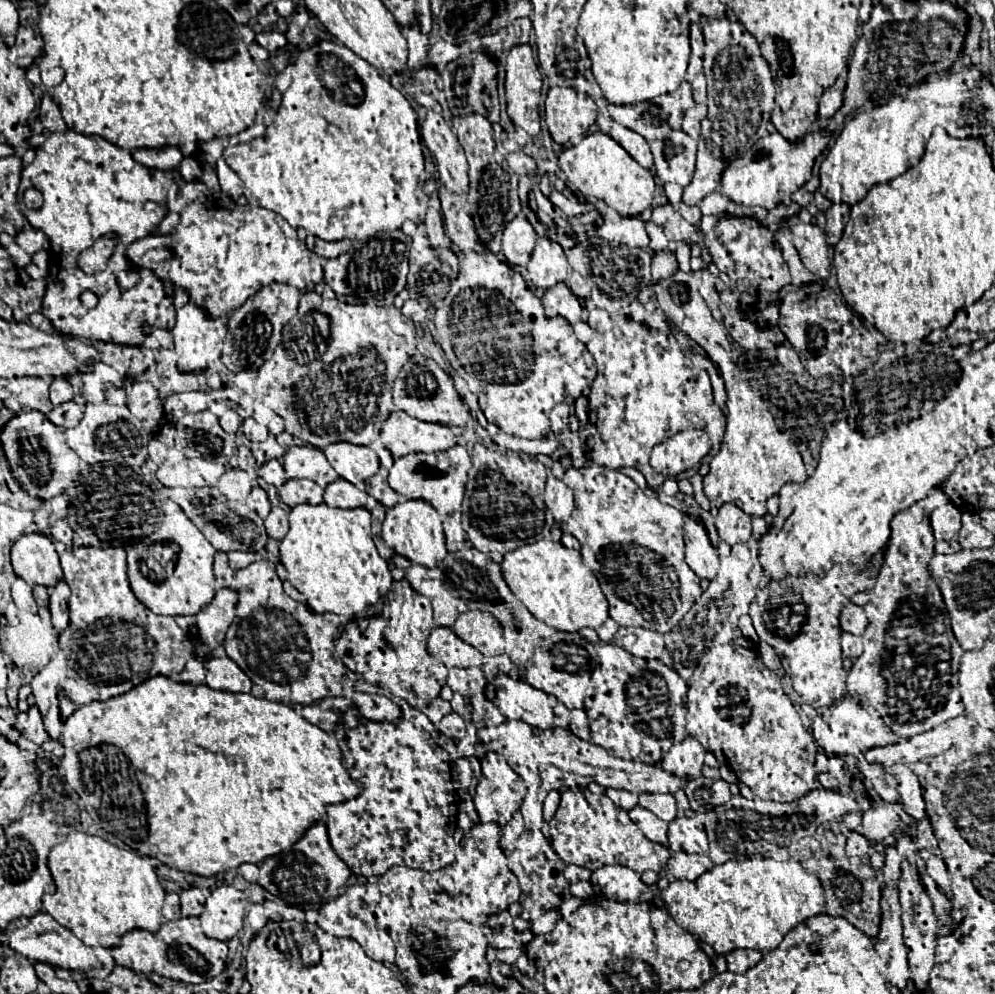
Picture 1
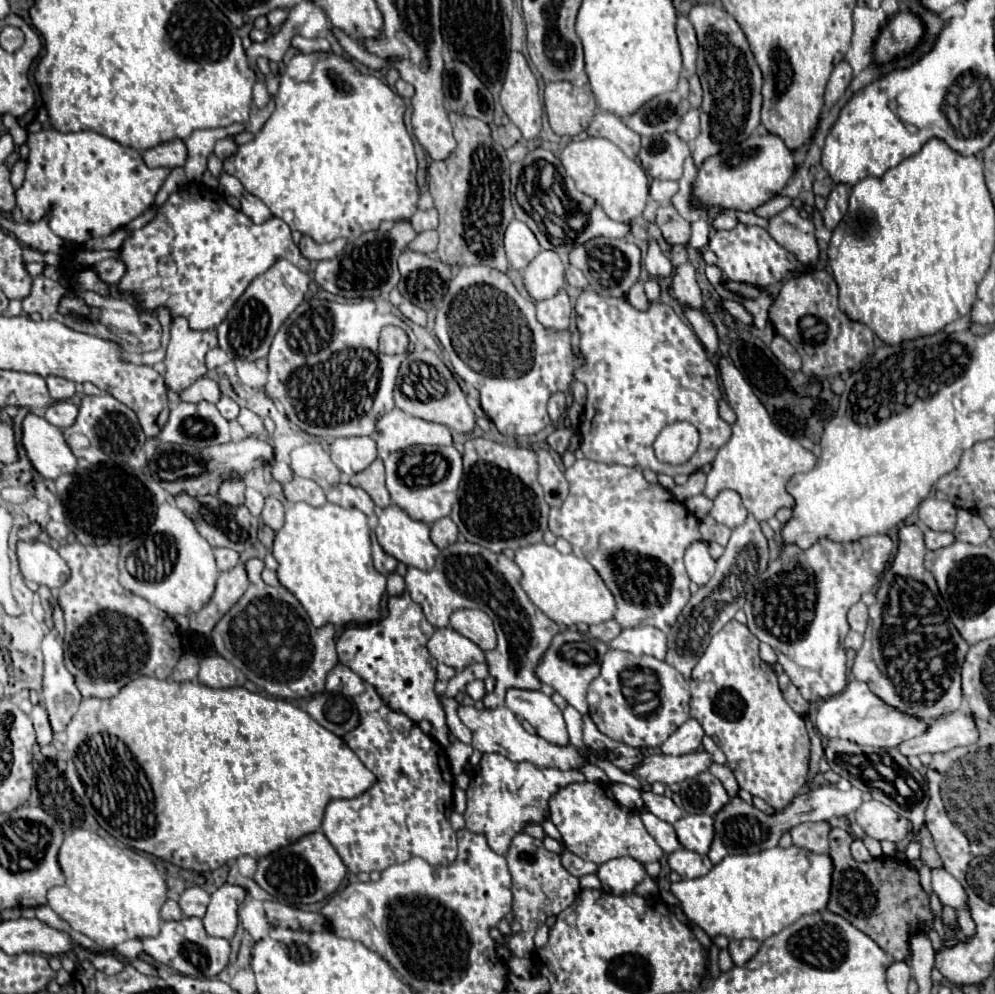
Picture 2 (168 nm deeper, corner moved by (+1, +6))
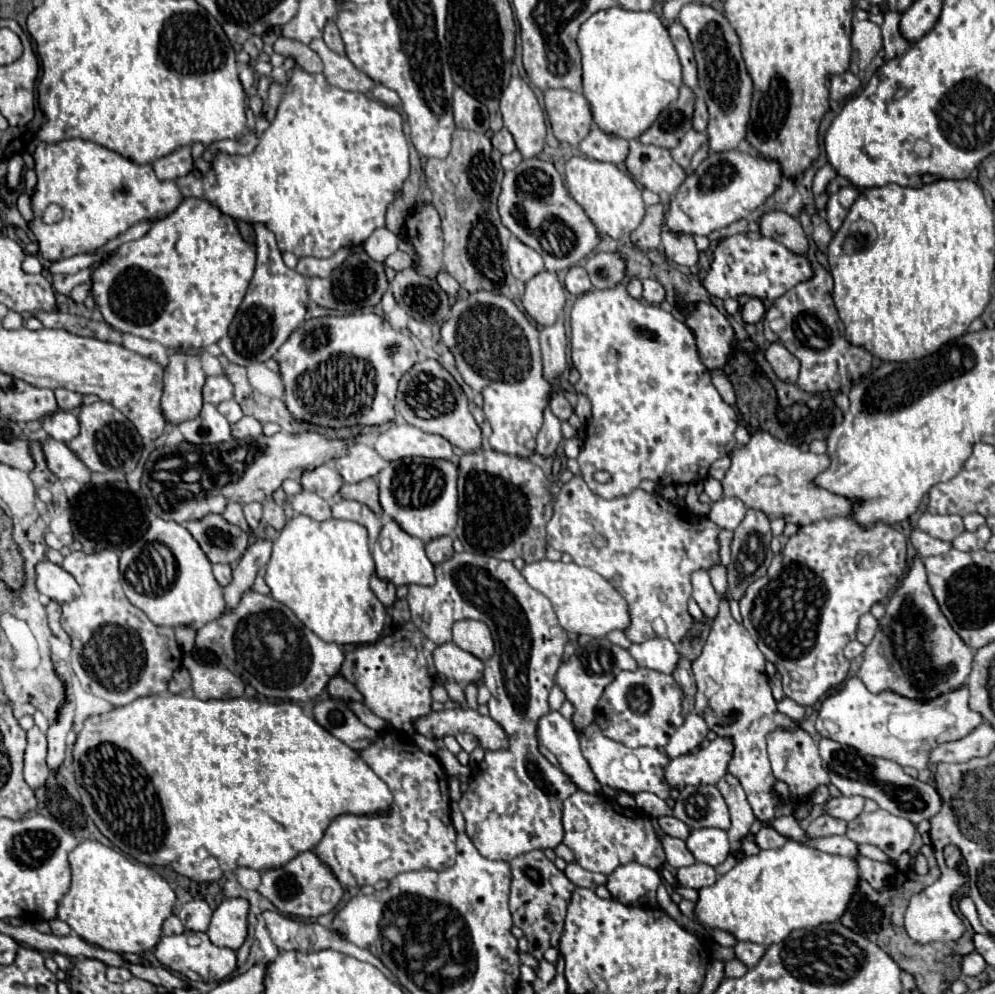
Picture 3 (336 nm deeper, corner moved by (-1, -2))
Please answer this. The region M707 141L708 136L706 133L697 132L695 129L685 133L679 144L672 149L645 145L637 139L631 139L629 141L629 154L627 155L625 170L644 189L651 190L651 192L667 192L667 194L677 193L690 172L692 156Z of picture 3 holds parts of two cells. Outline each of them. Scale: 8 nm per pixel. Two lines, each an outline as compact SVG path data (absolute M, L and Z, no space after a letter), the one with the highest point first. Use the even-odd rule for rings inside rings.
M695 129L689 130L685 133L685 136L681 138L679 144L677 144L675 148L671 149L671 155L673 156L675 162L678 162L685 171L690 172L690 162L692 156L694 156L699 148L702 147L702 144L707 141L708 136L706 133L697 132Z
M637 139L629 141L625 170L644 189L651 192L679 191L689 172L671 155L671 149L645 145Z

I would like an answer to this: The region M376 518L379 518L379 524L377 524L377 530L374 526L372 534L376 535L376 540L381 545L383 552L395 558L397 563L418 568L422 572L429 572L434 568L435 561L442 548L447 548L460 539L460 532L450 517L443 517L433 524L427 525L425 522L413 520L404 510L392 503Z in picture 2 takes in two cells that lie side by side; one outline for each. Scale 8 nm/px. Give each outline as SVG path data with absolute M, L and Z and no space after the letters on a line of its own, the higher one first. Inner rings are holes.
M394 503L390 504L383 510L383 513L376 516L379 518L377 530L375 526L372 534L376 535L378 544L381 545L383 552L397 560L397 563L405 564L405 566L418 568L422 572L429 572L434 568L435 561L439 555L439 548L430 538L430 525L425 522L418 522L408 516L404 510Z
M443 517L430 524L430 538L441 551L460 539L460 532L450 517Z

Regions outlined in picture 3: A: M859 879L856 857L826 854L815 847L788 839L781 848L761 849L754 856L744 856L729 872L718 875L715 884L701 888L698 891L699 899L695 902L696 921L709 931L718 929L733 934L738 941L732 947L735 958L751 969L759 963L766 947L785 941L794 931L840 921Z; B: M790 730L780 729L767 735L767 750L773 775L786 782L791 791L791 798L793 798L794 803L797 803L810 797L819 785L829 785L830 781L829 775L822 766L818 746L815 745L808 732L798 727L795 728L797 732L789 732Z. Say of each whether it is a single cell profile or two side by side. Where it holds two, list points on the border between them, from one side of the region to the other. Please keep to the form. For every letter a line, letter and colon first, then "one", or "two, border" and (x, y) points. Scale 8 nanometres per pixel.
A: two, border (738, 941), (752, 941), (760, 943), (765, 947)
B: one

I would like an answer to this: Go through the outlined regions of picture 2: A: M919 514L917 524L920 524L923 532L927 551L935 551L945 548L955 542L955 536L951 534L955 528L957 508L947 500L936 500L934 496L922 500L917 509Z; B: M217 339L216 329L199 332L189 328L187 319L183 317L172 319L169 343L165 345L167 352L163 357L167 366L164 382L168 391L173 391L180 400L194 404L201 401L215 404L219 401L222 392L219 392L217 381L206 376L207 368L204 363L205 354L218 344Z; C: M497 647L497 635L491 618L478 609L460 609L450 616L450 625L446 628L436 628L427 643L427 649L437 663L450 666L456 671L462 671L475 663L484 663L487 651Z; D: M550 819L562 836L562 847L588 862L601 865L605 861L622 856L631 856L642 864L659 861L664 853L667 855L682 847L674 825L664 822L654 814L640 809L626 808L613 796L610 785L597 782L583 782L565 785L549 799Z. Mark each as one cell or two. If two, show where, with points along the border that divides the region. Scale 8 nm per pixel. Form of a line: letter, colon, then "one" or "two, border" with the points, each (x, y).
A: two, border (920, 524), (924, 524), (931, 529), (950, 532)
B: two, border (205, 375), (199, 377), (178, 395)
C: two, border (449, 626), (470, 639), (484, 652)
D: two, border (641, 810), (639, 812), (640, 818), (645, 830), (664, 852)

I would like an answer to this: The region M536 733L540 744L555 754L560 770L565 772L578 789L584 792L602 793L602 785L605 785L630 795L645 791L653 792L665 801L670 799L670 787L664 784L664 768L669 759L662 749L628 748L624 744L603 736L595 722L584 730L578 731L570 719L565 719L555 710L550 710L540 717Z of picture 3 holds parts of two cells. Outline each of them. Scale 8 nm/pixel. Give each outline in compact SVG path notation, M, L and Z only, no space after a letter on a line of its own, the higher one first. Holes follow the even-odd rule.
M550 710L538 720L536 733L540 744L555 754L560 770L571 778L578 789L590 794L602 793L602 784L597 781L582 754L579 731L570 719Z
M595 722L579 731L579 740L582 754L600 784L615 788L615 790L625 791L630 795L645 791L653 792L665 801L670 799L670 787L668 784L664 784L664 768L669 759L662 749L628 748L624 744L619 744L619 742L614 742L603 736Z

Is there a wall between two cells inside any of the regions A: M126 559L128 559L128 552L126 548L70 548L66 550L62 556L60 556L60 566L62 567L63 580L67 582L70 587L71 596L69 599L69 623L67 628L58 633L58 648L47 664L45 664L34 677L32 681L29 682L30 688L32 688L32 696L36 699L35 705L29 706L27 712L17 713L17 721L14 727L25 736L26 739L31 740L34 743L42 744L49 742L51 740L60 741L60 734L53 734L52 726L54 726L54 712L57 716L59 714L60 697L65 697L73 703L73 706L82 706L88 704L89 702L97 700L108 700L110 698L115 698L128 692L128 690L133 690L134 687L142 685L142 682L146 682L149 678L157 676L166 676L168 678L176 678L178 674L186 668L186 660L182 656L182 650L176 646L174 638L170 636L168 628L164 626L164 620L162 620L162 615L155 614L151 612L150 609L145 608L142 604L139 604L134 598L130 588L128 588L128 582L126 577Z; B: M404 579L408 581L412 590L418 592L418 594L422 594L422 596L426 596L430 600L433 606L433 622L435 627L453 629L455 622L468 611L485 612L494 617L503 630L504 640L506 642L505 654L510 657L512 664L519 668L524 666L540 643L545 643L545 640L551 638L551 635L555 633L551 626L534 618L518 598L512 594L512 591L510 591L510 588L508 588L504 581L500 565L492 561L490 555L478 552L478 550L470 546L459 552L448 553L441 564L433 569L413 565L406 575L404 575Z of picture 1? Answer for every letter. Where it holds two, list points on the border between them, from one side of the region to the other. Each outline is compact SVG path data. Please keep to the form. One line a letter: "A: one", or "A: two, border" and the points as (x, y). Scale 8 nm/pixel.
A: two, border (35, 705), (41, 715), (44, 731), (51, 739)
B: one

